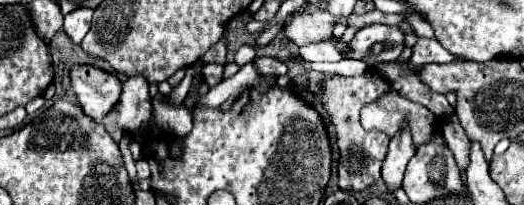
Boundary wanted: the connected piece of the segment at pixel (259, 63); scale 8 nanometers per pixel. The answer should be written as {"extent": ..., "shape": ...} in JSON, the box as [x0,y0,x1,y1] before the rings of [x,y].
{"extent":[256,58,288,76],"shape":[[[256,58],[256,70],[260,76],[282,76],[288,72],[286,62],[276,58]]]}

